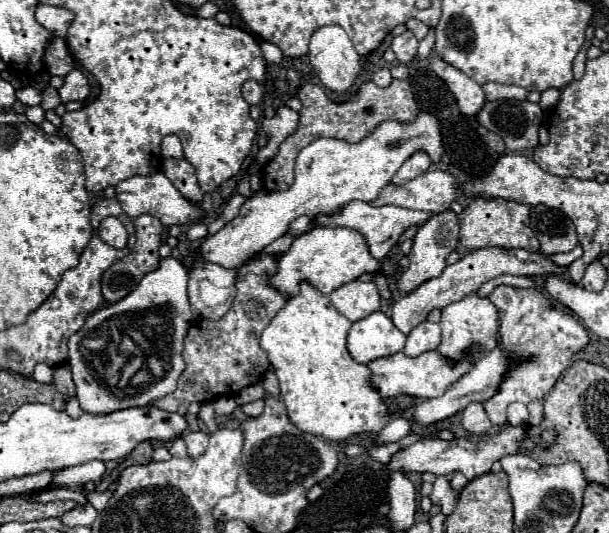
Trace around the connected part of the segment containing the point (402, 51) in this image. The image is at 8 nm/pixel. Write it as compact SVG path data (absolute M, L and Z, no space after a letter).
M403 32L401 36L395 36L393 38L393 42L391 42L391 50L395 52L395 56L397 56L397 60L401 62L401 64L409 64L413 58L415 58L415 54L417 54L417 38L413 36L413 32Z

